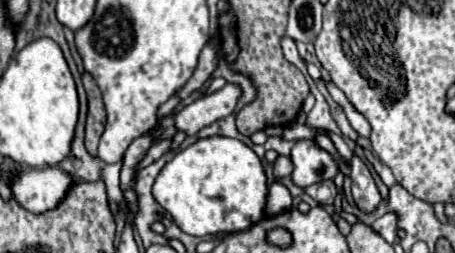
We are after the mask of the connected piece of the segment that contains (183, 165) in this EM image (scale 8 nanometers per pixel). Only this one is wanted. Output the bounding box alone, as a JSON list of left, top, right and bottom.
[154,139,268,237]

